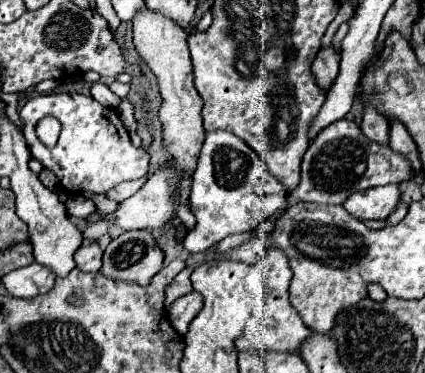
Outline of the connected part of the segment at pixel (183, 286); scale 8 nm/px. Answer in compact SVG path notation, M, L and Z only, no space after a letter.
M186 266L168 286L166 286L166 296L164 296L164 308L170 308L170 304L176 300L176 298L180 298L180 296L184 296L184 294L188 294L188 292L192 292L192 284L190 284L190 274L192 274L192 270L194 270L196 266Z

